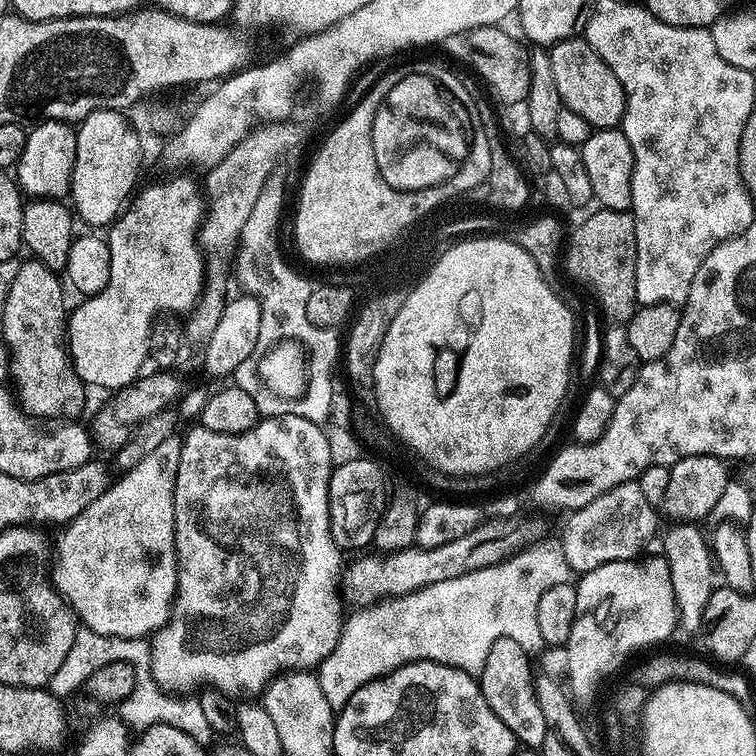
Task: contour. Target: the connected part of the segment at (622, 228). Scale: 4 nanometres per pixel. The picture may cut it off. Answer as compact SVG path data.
M595 210L566 240L562 264L580 284L592 291L602 315L612 326L627 326L636 313L636 223L631 211Z

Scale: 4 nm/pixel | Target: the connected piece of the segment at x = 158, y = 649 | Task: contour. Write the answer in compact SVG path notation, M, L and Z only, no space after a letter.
M269 416L261 419L250 430L233 436L214 434L214 430L206 430L199 426L193 426L188 433L183 433L174 486L176 599L172 608L172 619L150 640L152 673L166 692L184 694L189 690L200 690L207 686L227 694L260 694L273 677L281 675L285 670L315 669L330 654L330 650L334 650L334 646L340 641L340 630L344 626L345 617L340 616L342 604L338 599L338 587L342 582L342 551L331 538L327 504L333 467L327 431L321 425L301 416Z

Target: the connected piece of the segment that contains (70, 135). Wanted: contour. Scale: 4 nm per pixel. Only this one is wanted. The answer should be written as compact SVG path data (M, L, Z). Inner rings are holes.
M45 119L27 129L22 154L14 166L14 179L21 193L42 200L64 200L69 195L74 171L76 131L71 123Z

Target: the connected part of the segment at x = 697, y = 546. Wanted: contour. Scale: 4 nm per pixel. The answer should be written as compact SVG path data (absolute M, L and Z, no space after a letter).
M676 522L672 529L664 536L664 549L662 555L670 566L670 582L674 582L674 602L676 603L676 622L679 635L692 636L700 632L700 624L704 621L706 602L710 602L710 594L718 584L718 572L714 567L712 549L709 541L699 532L697 525L692 522Z

